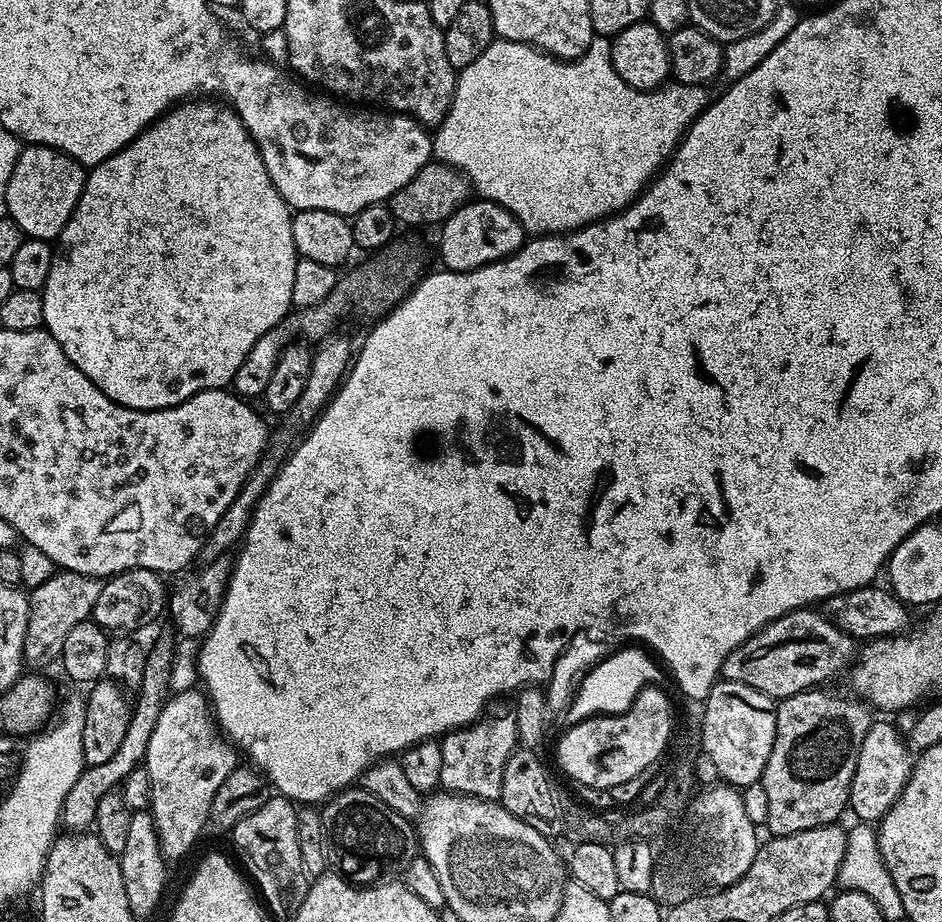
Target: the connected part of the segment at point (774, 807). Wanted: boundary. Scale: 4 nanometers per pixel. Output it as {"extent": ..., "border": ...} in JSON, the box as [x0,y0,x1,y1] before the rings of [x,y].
{"extent":[762,690,874,836],"border":[[[828,690],[799,692],[776,705],[774,750],[770,750],[762,777],[770,806],[766,828],[772,836],[837,823],[848,808],[858,750],[862,750],[862,738],[866,738],[874,716],[867,703],[824,691]]]}

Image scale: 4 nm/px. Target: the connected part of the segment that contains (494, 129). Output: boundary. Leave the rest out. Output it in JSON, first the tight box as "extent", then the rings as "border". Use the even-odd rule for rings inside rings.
{"extent":[432,38,710,236],"border":[[[594,38],[590,46],[577,60],[562,61],[548,55],[531,44],[514,42],[513,40],[493,39],[482,54],[470,62],[470,66],[459,69],[456,78],[456,89],[450,102],[450,110],[442,123],[435,125],[432,136],[432,154],[441,164],[449,164],[458,168],[468,178],[468,183],[474,189],[477,197],[493,200],[498,206],[510,210],[514,218],[523,226],[525,233],[537,236],[554,236],[562,232],[574,232],[592,224],[595,220],[604,220],[615,216],[617,212],[636,201],[636,197],[648,187],[656,173],[668,163],[669,156],[676,150],[676,145],[687,132],[692,121],[708,107],[710,103],[709,89],[691,84],[665,83],[663,86],[645,90],[630,86],[612,68],[611,51],[606,50],[603,39]]]}

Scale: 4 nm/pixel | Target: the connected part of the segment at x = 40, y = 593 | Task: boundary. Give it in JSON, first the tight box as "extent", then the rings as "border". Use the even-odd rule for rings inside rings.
{"extent":[24,570,101,665],"border":[[[63,570],[55,574],[57,576],[42,581],[30,592],[30,618],[24,643],[24,659],[29,665],[59,661],[60,651],[62,646],[66,646],[70,630],[89,619],[94,610],[94,602],[98,602],[101,581],[97,577]]]}

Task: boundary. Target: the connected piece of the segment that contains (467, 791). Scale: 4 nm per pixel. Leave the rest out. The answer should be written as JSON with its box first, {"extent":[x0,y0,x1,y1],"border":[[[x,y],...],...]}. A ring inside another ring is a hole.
{"extent":[440,702,518,801],"border":[[[492,702],[484,709],[479,720],[467,728],[448,732],[440,740],[442,750],[442,778],[440,788],[457,796],[473,796],[479,800],[499,801],[502,794],[502,774],[510,754],[518,747],[516,713],[504,702]]]}

